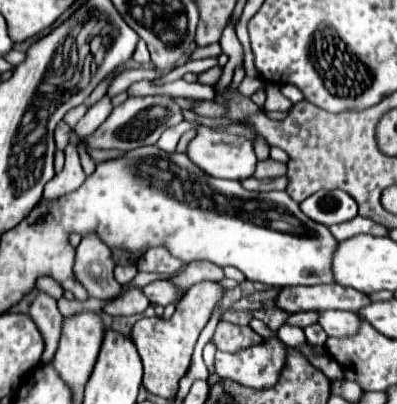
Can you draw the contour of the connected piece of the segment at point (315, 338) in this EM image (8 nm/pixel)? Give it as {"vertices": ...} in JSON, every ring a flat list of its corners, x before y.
{"vertices":[[311,324,309,328,303,328,303,332,305,332,305,338,307,338,309,344,315,344,315,346,319,346,319,348,325,346,327,334,325,334,325,330,323,330,319,324]]}

